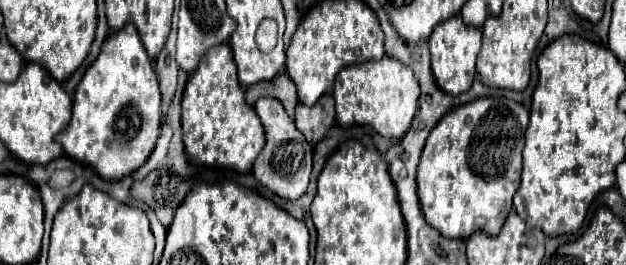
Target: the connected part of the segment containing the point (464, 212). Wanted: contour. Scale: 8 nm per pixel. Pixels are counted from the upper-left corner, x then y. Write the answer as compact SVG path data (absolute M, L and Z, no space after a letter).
M476 98L450 110L430 132L418 164L418 198L424 218L444 238L470 238L482 230L498 234L512 210L512 198L520 184L524 132L528 128L528 110L508 98Z

